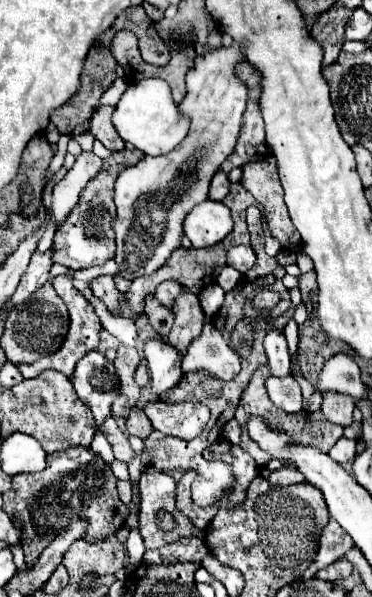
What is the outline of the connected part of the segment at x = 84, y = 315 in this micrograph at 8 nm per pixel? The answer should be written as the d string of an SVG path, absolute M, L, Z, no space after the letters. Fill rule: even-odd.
M56 276L56 278L52 280L52 286L54 286L54 290L58 290L58 296L64 300L64 304L66 304L66 308L68 308L70 320L68 336L66 336L64 344L60 346L60 350L58 350L56 354L46 356L46 358L40 358L40 360L34 362L34 364L16 364L24 378L34 378L34 376L38 376L40 372L44 372L44 370L48 370L48 368L58 370L58 372L62 372L62 374L66 374L66 376L70 378L70 374L74 372L76 362L78 362L86 352L96 350L96 348L98 348L98 342L100 342L100 330L102 330L102 326L100 326L100 320L96 318L94 308L90 306L90 302L88 302L88 300L72 286L72 282L70 282L68 278L64 278L64 276Z

